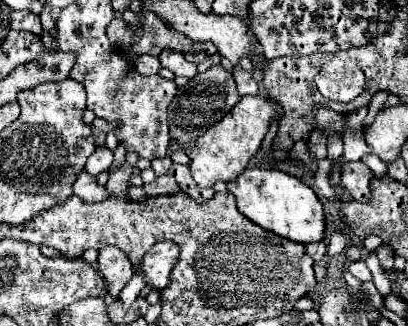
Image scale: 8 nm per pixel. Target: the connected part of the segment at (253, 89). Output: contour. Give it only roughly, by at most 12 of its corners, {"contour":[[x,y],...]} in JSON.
{"contour":[[241,66],[233,68],[233,78],[241,96],[257,94],[259,84]]}

